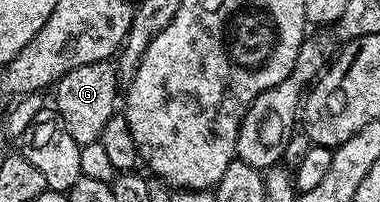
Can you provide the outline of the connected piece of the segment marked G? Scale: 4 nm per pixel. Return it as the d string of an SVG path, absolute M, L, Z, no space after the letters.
M111 60L74 67L74 71L66 71L66 75L62 75L62 79L56 82L54 112L62 119L66 131L70 131L74 143L88 147L99 142L102 127L106 127L106 123L117 112L116 88L121 88L121 85L118 70Z

